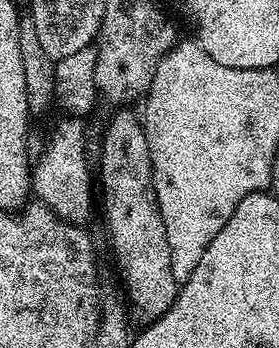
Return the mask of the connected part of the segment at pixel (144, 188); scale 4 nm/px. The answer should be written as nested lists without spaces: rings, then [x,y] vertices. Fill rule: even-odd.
[[[118,114],[111,120],[102,140],[96,178],[99,183],[102,181],[102,206],[106,209],[106,226],[114,241],[114,258],[126,285],[125,301],[140,323],[155,322],[172,308],[180,284],[176,276],[172,276],[168,232],[164,232],[164,220],[158,211],[148,136],[139,115],[137,118],[134,114]]]

